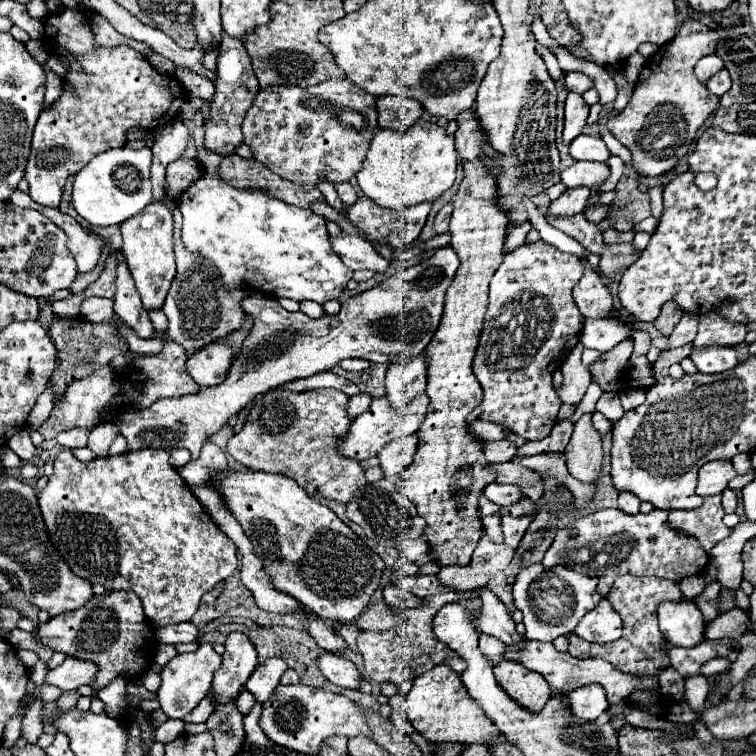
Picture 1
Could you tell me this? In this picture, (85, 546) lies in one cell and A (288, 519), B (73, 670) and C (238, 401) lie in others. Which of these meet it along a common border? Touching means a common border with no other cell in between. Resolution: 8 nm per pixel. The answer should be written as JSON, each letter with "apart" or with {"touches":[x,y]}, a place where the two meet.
{"A":{"touches":[182,478]},"B":"apart","C":{"touches":[149,448]}}

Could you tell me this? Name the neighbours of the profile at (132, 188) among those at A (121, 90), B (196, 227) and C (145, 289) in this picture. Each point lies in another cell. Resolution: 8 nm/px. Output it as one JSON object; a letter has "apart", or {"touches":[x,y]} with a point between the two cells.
{"A":{"touches":[96,155]},"B":"apart","C":{"touches":[137,212]}}

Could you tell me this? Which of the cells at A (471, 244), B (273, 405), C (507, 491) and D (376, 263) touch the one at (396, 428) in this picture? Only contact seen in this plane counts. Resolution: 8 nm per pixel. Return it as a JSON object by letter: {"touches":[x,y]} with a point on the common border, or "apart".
{"A":{"touches":[426,413]},"B":{"touches":[340,441]},"C":"apart","D":"apart"}

